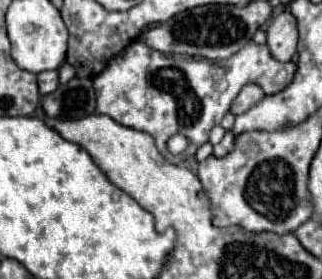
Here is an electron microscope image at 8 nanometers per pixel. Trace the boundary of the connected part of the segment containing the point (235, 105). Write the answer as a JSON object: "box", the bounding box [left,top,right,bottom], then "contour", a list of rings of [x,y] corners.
{"box":[230,85,264,115],"contour":[[[246,85],[240,93],[238,93],[238,97],[232,101],[232,109],[230,109],[230,113],[232,115],[242,115],[242,113],[246,113],[248,109],[252,109],[258,101],[262,101],[264,99],[264,91],[258,87],[258,85]]]}

